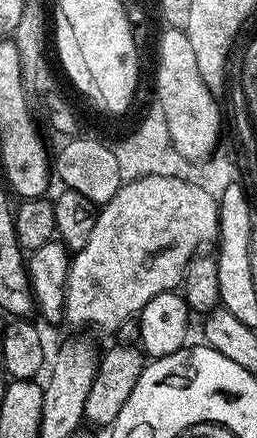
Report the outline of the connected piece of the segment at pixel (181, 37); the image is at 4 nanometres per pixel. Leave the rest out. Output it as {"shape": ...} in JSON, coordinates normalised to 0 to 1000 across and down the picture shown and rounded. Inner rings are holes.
{"shape":[[[646,68],[615,91],[615,228],[630,235],[626,263],[646,276],[642,306],[658,326],[708,361],[770,370],[817,356],[852,336],[848,299],[864,265],[833,231],[821,194],[802,192],[767,155],[763,128],[720,71]]]}

